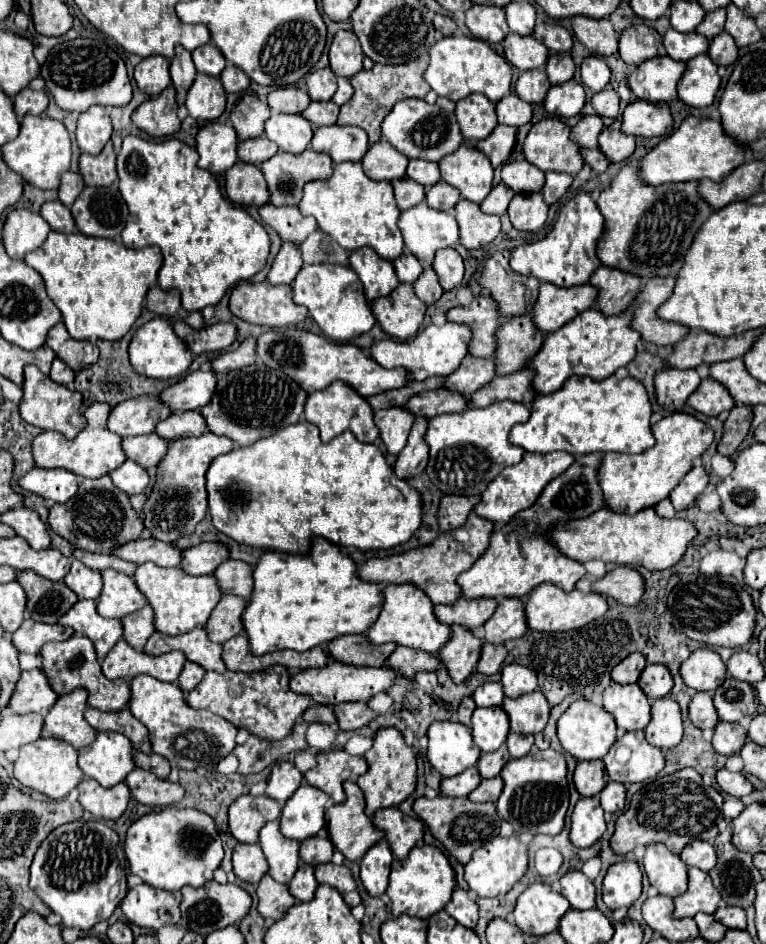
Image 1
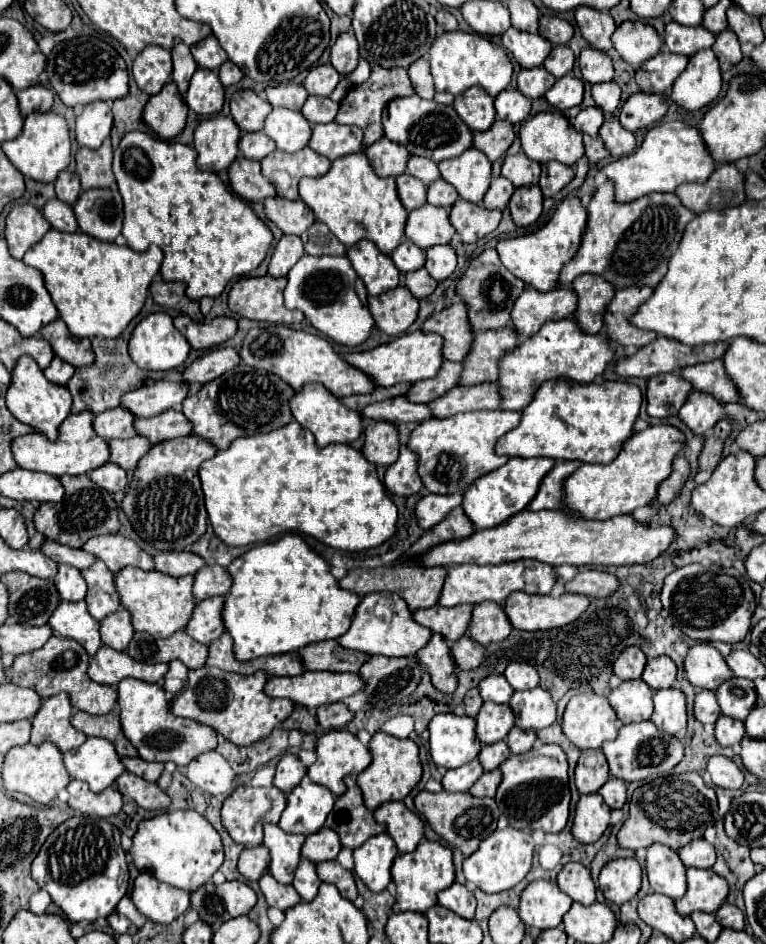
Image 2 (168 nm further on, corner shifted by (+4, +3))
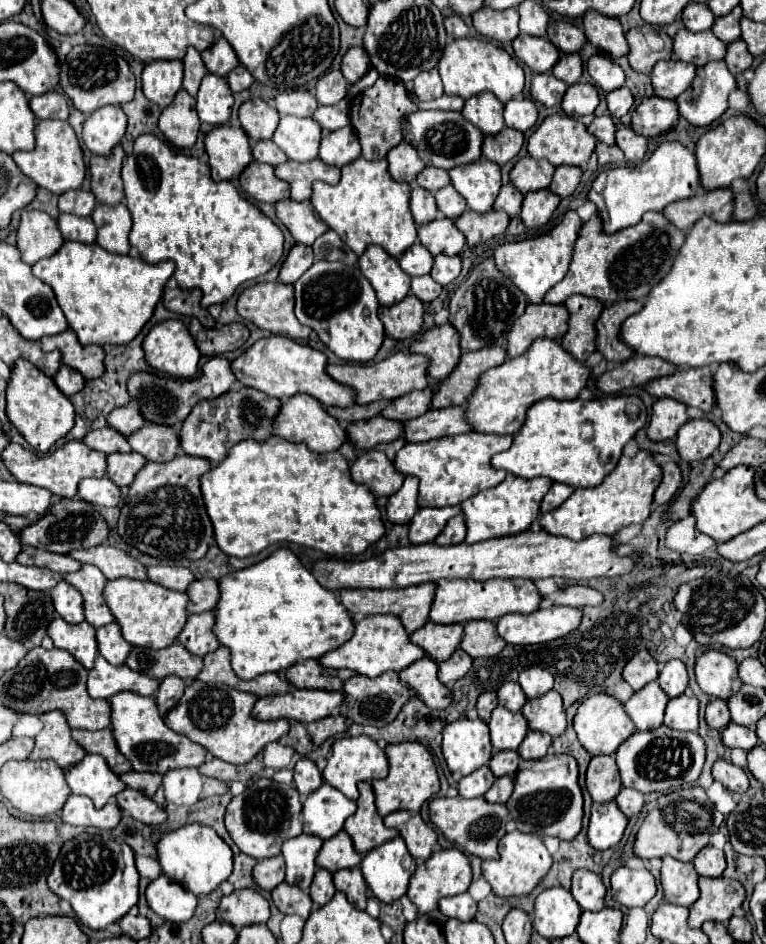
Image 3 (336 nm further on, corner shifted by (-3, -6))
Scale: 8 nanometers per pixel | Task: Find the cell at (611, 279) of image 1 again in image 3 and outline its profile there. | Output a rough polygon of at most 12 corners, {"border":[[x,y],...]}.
{"border":[[575,294],[561,346],[577,362],[595,352],[603,304]]}

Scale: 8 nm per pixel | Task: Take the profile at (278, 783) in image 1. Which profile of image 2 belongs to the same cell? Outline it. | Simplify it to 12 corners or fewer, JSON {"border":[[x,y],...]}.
{"border":[[282,755],[274,785],[290,793],[306,775],[296,755]]}

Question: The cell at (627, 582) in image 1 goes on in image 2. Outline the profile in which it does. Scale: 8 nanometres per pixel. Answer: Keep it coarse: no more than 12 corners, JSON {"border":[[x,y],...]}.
{"border":[[580,569],[568,593],[610,597],[620,587],[612,573]]}

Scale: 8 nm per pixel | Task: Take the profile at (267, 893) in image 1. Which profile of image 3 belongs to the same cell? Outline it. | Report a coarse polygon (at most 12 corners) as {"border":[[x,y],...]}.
{"border":[[281,882],[273,902],[283,914],[309,918],[309,894]]}

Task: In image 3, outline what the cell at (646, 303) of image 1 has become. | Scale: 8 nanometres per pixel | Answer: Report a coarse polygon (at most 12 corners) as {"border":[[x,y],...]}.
{"border":[[615,302],[603,308],[597,350],[607,362],[625,362],[633,350],[619,340],[625,318],[643,304]]}

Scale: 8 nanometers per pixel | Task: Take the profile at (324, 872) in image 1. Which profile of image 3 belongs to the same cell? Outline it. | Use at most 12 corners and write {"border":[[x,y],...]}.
{"border":[[361,868],[333,874],[333,884],[349,902],[365,910],[367,884]]}

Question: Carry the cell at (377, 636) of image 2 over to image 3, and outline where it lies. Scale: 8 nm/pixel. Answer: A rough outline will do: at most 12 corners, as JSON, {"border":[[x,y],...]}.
{"border":[[367,616],[323,668],[375,678],[401,672],[425,652],[399,618]]}

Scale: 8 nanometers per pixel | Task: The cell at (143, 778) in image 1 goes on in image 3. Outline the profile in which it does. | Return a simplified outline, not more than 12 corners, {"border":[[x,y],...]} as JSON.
{"border":[[125,788],[117,806],[143,824],[163,824],[167,812],[139,790]]}

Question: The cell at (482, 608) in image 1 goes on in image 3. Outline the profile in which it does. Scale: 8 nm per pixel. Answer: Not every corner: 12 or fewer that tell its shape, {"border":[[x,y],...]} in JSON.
{"border":[[427,622],[411,634],[435,662],[443,662],[461,642],[463,624]]}

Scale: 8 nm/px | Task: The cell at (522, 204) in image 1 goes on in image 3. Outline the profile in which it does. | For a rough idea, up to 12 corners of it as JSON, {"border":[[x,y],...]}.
{"border":[[549,188],[525,194],[523,224],[543,226],[561,198]]}

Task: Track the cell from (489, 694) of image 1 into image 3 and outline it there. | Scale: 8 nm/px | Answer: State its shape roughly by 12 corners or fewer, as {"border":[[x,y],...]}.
{"border":[[505,682],[499,704],[519,712],[527,700],[519,682]]}

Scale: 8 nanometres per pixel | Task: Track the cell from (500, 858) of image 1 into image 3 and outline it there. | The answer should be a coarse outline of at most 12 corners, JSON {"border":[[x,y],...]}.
{"border":[[537,834],[501,838],[483,876],[501,898],[529,894],[553,864]]}

